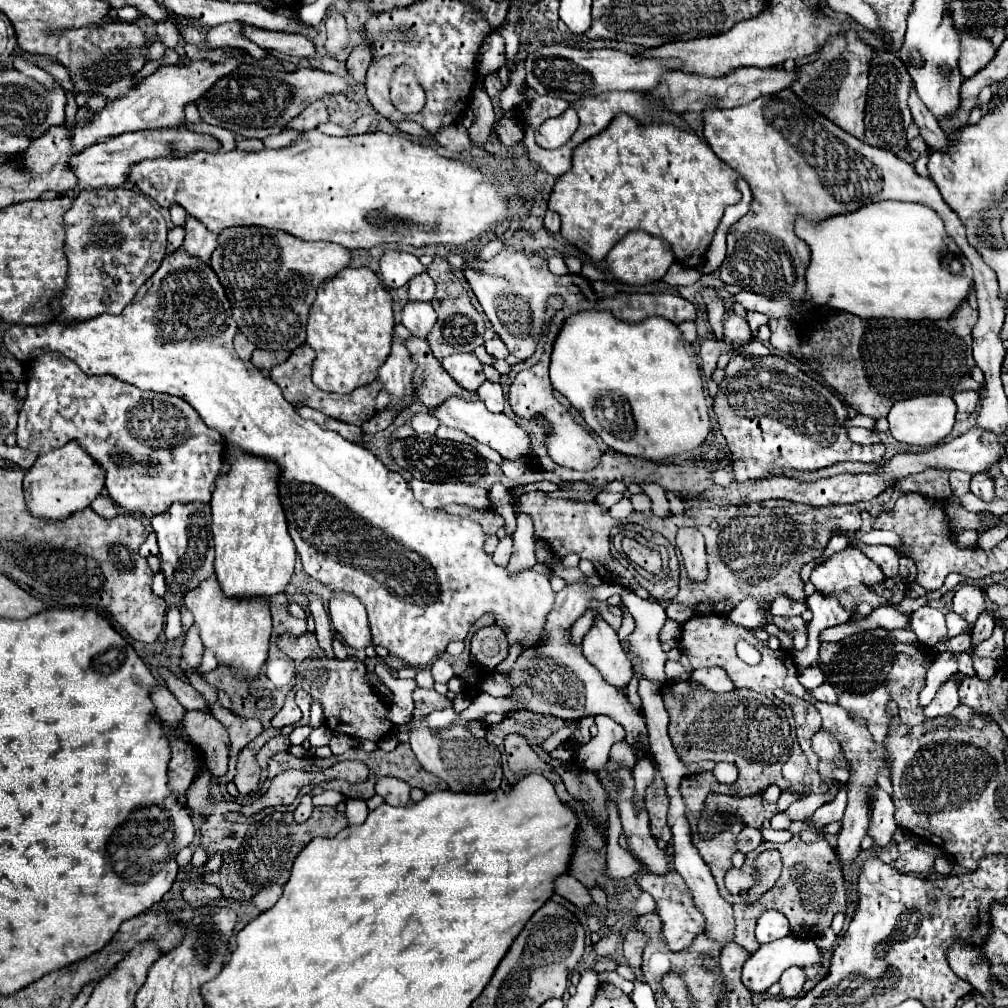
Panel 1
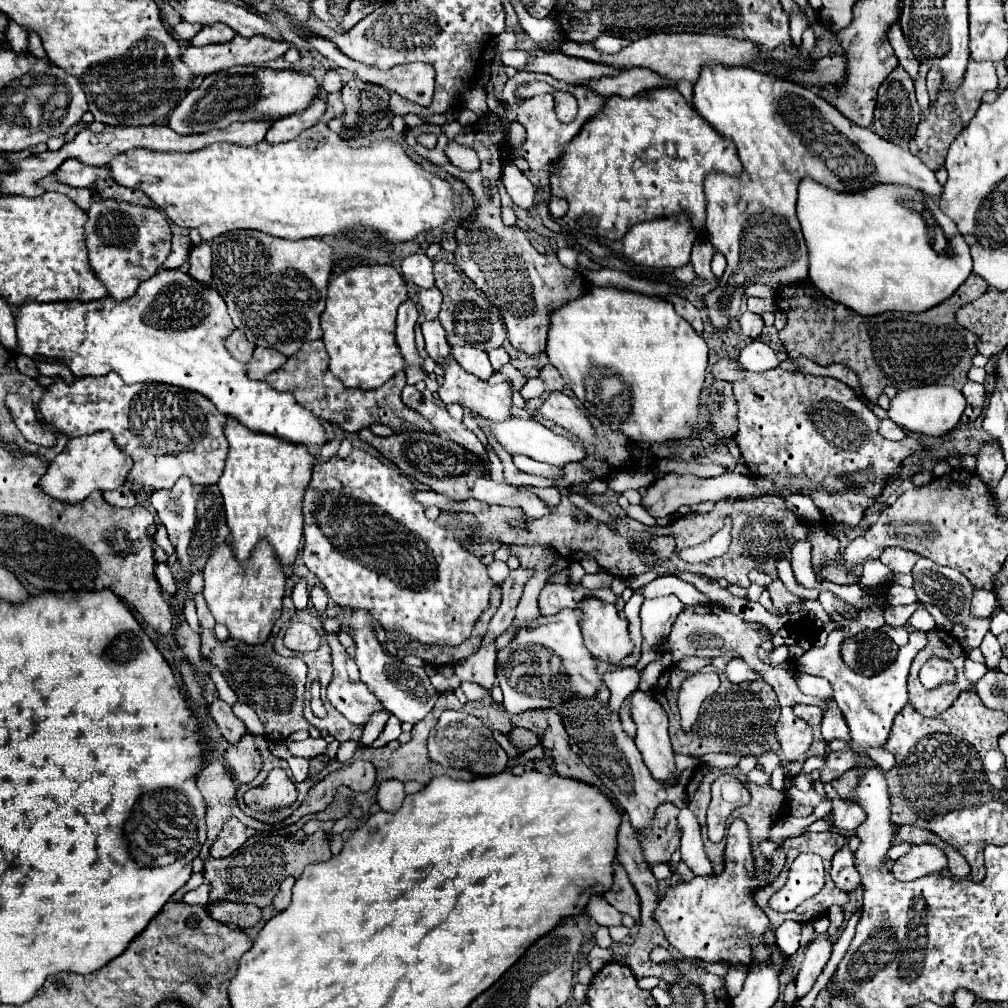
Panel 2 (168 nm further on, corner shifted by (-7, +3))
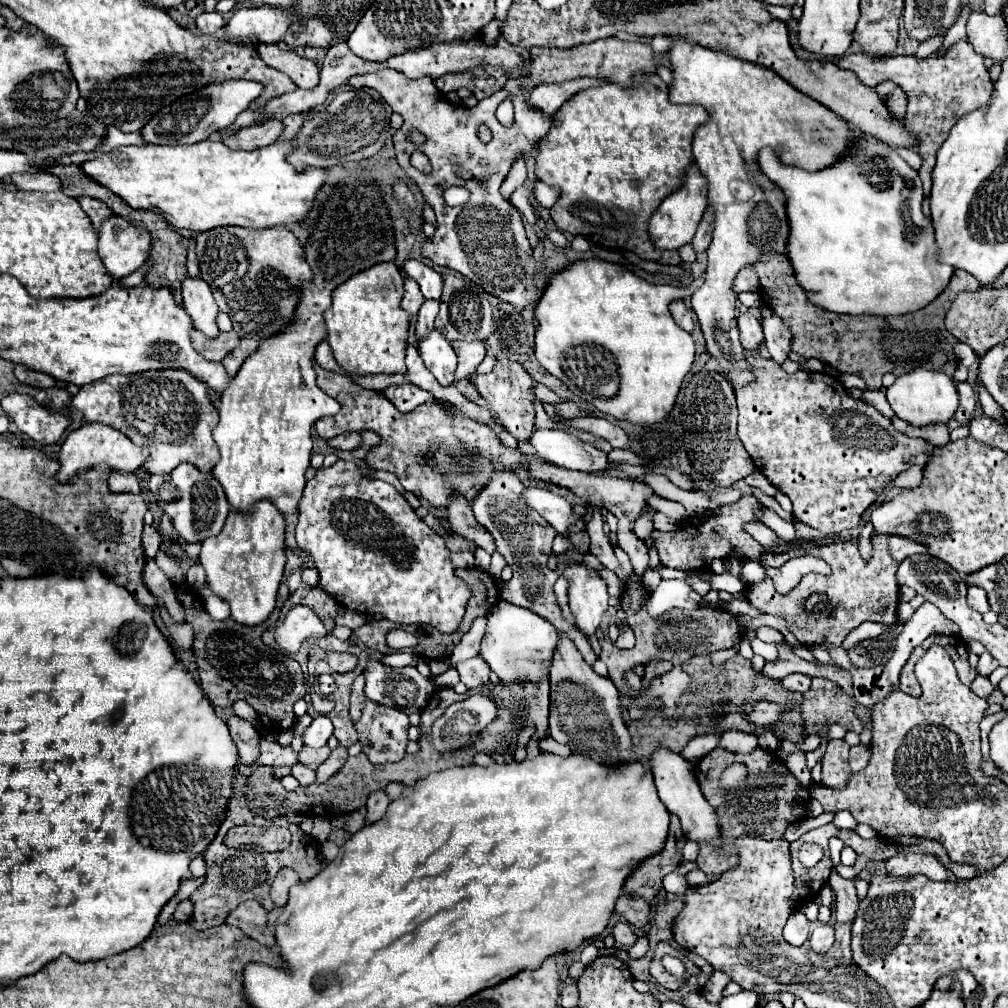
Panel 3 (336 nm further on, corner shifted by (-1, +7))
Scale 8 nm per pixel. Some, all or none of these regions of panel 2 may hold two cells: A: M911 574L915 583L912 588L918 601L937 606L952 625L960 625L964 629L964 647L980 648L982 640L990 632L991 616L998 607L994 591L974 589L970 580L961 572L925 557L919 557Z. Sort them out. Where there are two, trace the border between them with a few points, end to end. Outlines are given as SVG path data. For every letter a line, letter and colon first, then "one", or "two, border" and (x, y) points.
A: two, border (974, 589), (969, 603), (969, 612), (974, 616), (987, 617), (989, 619)

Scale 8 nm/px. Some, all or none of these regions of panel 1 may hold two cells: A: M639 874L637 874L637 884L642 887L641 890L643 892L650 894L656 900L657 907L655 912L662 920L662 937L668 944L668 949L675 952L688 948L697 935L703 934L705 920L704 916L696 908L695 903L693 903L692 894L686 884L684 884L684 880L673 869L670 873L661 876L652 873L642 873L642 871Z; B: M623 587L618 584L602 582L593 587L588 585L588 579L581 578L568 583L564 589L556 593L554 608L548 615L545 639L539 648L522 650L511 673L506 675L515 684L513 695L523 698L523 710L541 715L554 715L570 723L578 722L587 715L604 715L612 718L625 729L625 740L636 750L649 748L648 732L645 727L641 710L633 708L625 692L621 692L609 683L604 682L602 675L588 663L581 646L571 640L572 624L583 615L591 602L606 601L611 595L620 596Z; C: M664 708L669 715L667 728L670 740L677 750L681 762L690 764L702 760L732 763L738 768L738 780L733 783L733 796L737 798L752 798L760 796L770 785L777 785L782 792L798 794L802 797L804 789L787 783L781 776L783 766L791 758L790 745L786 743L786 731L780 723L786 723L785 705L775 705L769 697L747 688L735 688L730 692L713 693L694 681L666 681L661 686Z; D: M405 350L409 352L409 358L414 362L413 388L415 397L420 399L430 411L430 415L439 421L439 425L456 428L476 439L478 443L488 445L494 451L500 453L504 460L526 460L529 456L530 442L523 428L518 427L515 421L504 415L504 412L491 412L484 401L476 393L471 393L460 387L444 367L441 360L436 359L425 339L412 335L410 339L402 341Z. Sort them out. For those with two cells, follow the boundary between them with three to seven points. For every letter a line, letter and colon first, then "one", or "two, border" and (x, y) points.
A: one
B: one
C: one
D: two, border (472, 393), (469, 395), (449, 395), (442, 402), (429, 409)

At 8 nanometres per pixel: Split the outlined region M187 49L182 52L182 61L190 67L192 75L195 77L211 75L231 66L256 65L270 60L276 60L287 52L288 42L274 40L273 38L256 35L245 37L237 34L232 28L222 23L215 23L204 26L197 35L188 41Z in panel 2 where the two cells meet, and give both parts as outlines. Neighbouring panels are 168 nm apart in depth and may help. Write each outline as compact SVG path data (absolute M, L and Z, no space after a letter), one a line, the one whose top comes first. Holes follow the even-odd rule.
M222 23L204 26L197 35L188 41L189 45L202 47L209 44L222 44L235 37L236 32Z
M235 34L235 37L222 44L209 44L207 46L197 47L188 45L187 49L182 52L182 61L190 67L192 75L195 77L202 75L211 75L231 66L256 65L270 60L276 60L287 52L289 48L288 42L282 40L274 40L273 38L256 35L251 37Z

